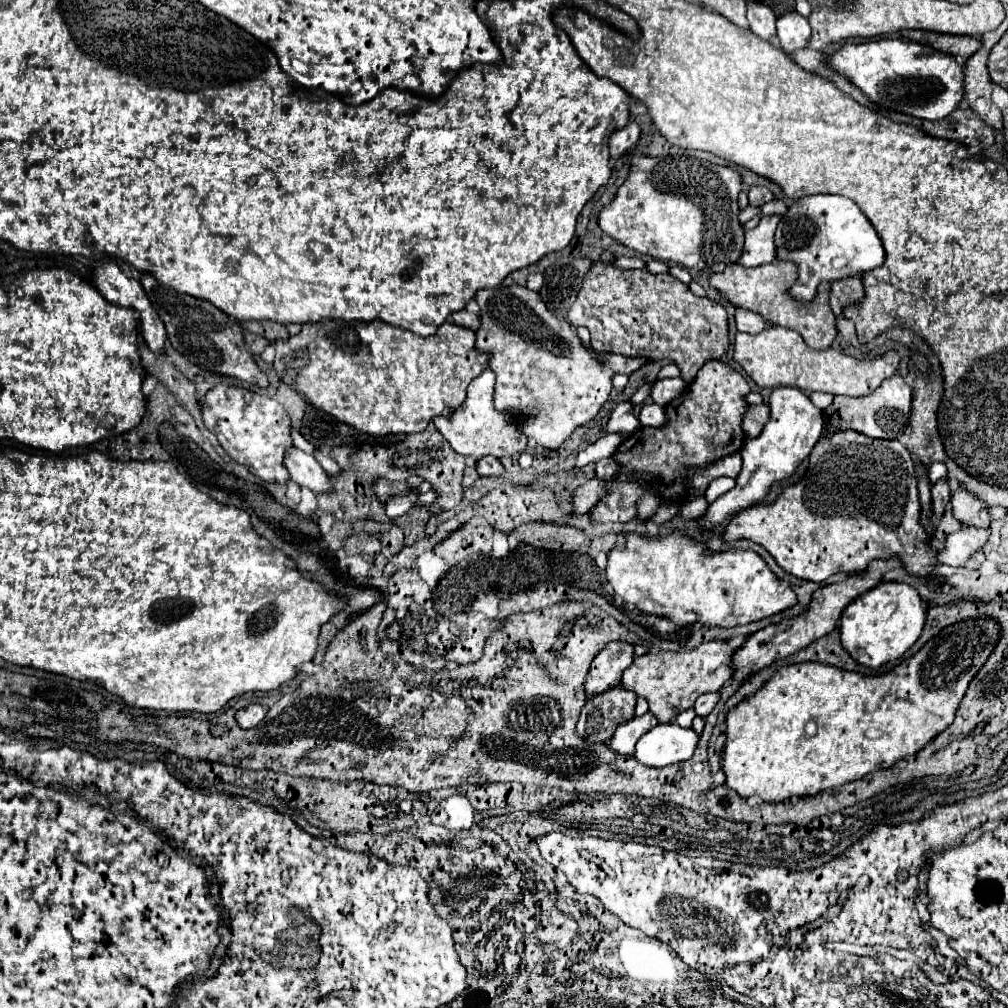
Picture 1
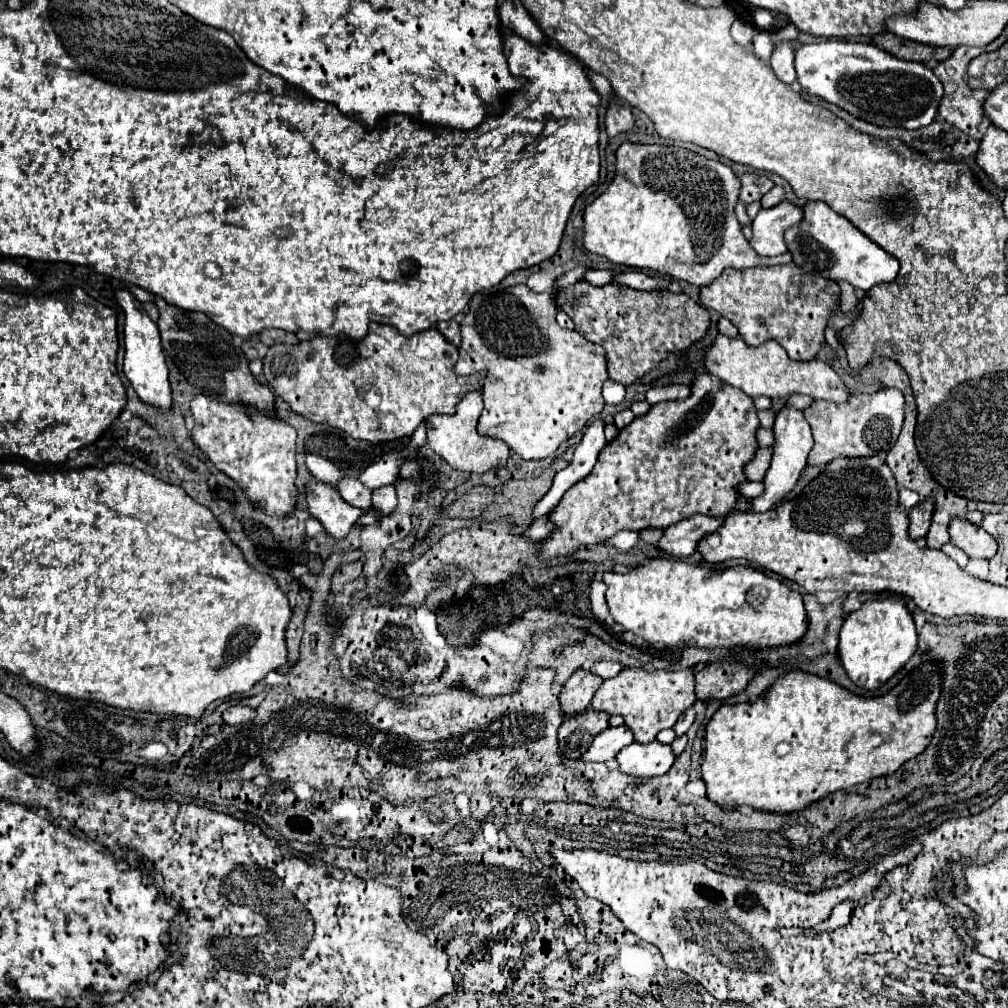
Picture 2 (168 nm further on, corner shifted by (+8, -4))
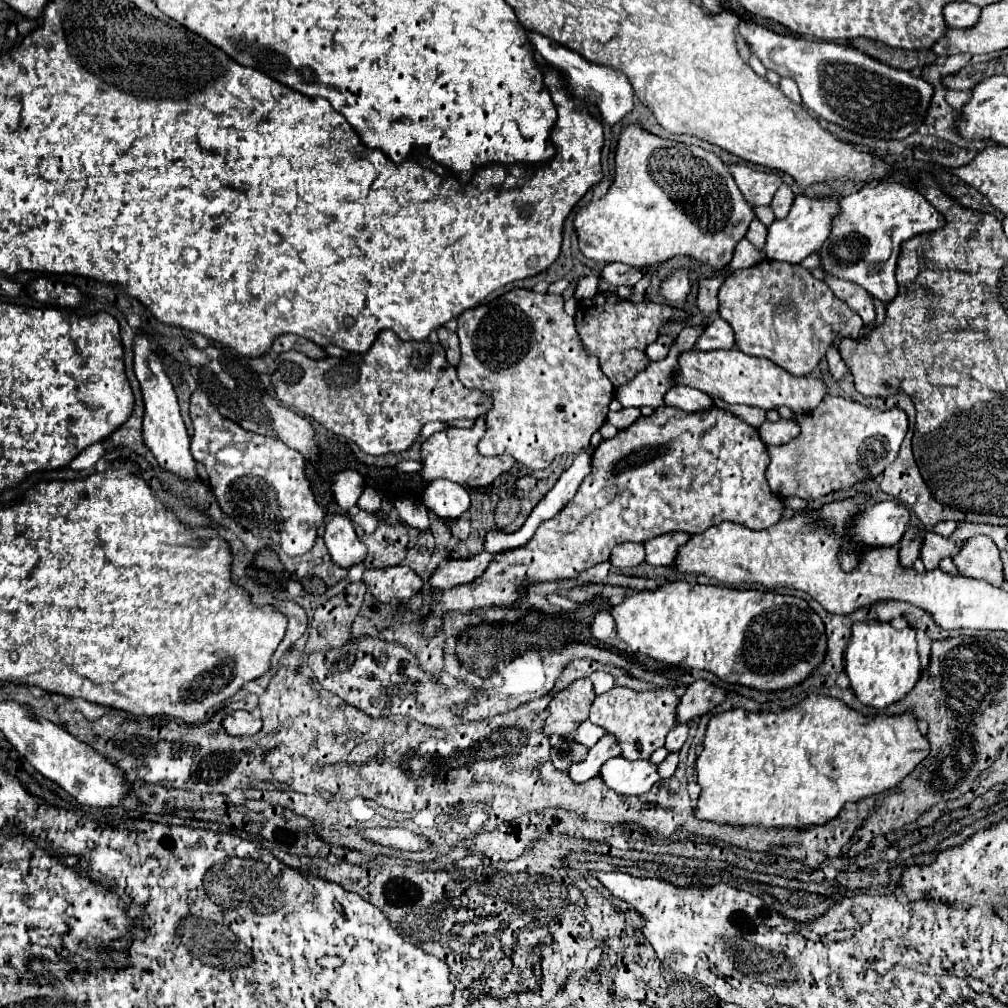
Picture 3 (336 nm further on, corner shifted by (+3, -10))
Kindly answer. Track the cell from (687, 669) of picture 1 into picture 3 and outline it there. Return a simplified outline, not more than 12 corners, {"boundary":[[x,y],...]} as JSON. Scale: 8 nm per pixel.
{"boundary":[[614,686],[590,720],[648,760],[676,726],[674,688]]}

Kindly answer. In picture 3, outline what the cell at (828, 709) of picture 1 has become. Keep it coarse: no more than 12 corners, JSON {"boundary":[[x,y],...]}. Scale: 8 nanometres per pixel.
{"boundary":[[810,694],[708,722],[696,816],[804,828],[930,752]]}

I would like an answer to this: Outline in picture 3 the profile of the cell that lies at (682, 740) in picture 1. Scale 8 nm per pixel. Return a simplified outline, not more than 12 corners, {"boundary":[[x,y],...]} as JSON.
{"boundary":[[610,758],[600,776],[618,794],[644,794],[660,780],[650,760]]}

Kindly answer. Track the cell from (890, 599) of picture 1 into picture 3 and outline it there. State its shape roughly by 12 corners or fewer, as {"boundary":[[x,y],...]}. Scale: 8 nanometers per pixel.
{"boundary":[[856,622],[844,656],[862,704],[886,708],[920,676],[916,632]]}

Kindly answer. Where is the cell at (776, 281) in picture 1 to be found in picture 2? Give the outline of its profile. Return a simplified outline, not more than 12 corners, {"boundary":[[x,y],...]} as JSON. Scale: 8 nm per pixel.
{"boundary":[[797,264],[723,270],[701,304],[749,346],[813,360],[839,286]]}

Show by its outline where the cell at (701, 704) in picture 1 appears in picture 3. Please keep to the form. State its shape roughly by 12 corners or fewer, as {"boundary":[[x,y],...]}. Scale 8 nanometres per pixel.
{"boundary":[[676,724],[666,736],[668,752],[678,752],[688,738],[688,724]]}

